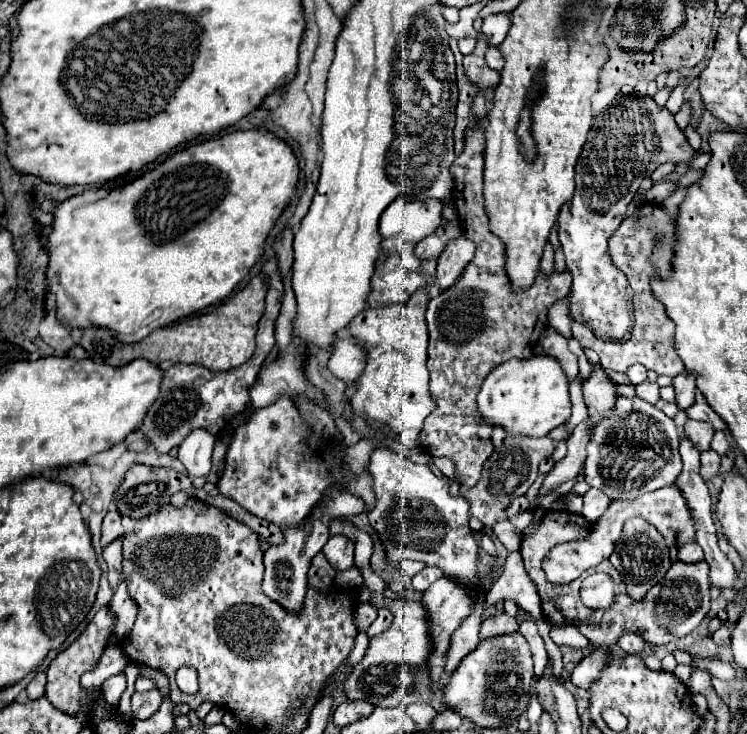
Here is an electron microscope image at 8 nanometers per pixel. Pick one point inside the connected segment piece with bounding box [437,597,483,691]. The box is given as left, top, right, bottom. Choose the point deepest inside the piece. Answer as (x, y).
(464, 640)

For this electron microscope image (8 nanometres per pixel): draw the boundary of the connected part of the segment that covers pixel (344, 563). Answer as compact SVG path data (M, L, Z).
M333 535L325 543L323 553L325 553L327 561L337 571L345 571L345 569L349 569L353 565L353 547L355 547L355 543L349 537L345 537L345 535Z

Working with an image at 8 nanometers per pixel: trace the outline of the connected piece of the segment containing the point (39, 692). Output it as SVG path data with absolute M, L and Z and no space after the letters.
M39 671L35 675L35 679L29 683L27 695L29 695L29 699L39 699L39 697L43 697L43 693L45 693L45 673Z

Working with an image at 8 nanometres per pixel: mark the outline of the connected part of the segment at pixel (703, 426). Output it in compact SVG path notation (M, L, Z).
M689 419L685 423L685 435L693 441L693 445L699 449L699 451L707 451L709 449L709 443L713 439L713 425L707 423L707 421L695 421L695 419Z

